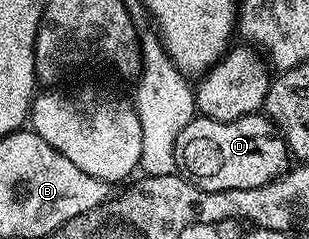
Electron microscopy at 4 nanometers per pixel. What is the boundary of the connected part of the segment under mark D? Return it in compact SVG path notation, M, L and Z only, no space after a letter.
M263 112L241 116L232 122L197 116L187 125L185 132L177 136L177 154L181 159L182 173L203 190L257 188L261 184L269 184L275 178L280 178L289 169L287 142L276 130L275 123Z

